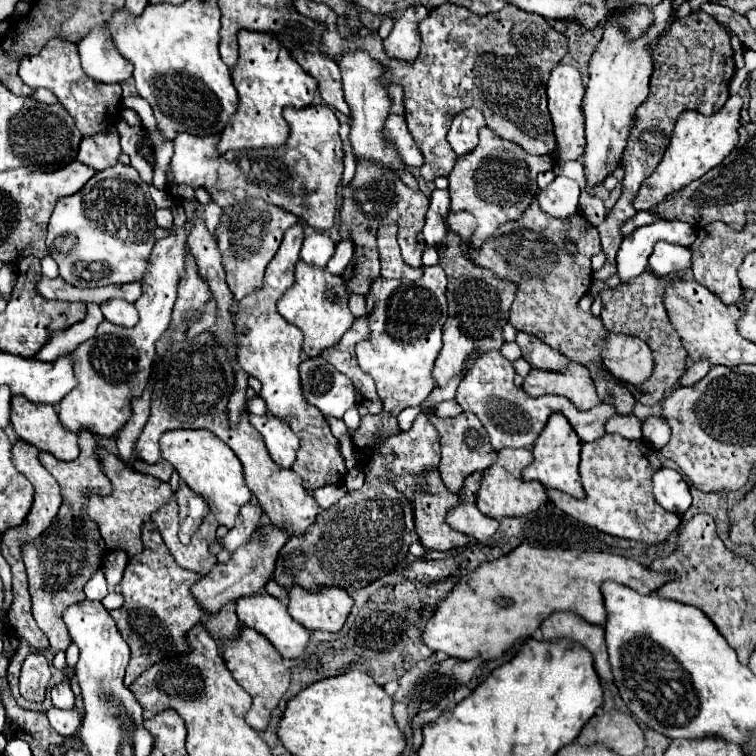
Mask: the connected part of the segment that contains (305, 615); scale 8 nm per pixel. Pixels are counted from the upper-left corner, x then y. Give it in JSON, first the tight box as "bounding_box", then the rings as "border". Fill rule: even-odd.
{"bounding_box":[288,588,354,632],"border":[[[290,588],[288,612],[310,632],[340,632],[352,606],[354,600],[344,588],[324,588],[324,592]]]}

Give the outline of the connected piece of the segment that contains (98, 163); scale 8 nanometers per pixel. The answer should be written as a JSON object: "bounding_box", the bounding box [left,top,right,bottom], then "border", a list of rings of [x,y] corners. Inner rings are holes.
{"bounding_box":[78,128,122,172],"border":[[[112,128],[108,132],[82,138],[82,144],[78,150],[78,162],[100,172],[110,166],[116,166],[120,154],[122,154],[120,134],[116,128]]]}

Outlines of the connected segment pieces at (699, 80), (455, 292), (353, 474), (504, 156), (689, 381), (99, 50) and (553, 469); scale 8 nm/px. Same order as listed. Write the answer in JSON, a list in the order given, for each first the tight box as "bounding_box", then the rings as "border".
[{"bounding_box":[593,12,734,280],"border":[[[692,12],[690,16],[684,18],[684,24],[682,20],[672,22],[668,26],[668,32],[662,34],[660,40],[654,44],[652,54],[654,54],[654,72],[650,78],[650,96],[638,108],[636,124],[630,130],[628,144],[622,156],[622,168],[626,172],[622,196],[612,208],[612,212],[606,216],[606,220],[598,226],[602,250],[606,254],[606,264],[598,272],[593,272],[595,280],[607,280],[614,272],[617,272],[616,255],[624,240],[620,228],[626,220],[636,216],[634,198],[642,182],[656,170],[658,162],[662,160],[670,144],[672,130],[674,130],[678,116],[690,108],[706,116],[716,114],[730,96],[728,84],[734,74],[730,32],[724,30],[712,16],[702,14],[702,12]]]},{"bounding_box":[434,230,518,388],"border":[[[452,230],[446,234],[444,244],[440,244],[436,250],[440,254],[440,266],[448,274],[448,320],[442,328],[444,346],[434,364],[434,380],[440,388],[444,388],[464,370],[464,364],[474,350],[486,354],[502,348],[502,328],[508,324],[510,304],[516,298],[518,282],[506,278],[502,280],[492,270],[474,264],[474,260],[464,254],[466,250],[462,248],[462,238]]]},{"bounding_box":[344,468,365,490],"border":[[[352,468],[348,470],[348,476],[344,478],[346,488],[350,490],[360,489],[365,482],[365,473],[360,468]]]},{"bounding_box":[448,128,554,248],"border":[[[482,128],[480,144],[466,156],[460,156],[454,170],[448,174],[450,180],[448,190],[452,198],[450,212],[466,210],[478,222],[470,238],[472,246],[480,248],[498,230],[500,224],[520,218],[526,210],[526,204],[530,204],[534,194],[538,192],[536,186],[538,172],[546,172],[552,168],[554,168],[552,156],[532,156],[518,144],[496,136],[490,128]]]},{"bounding_box":[680,360,712,386],"border":[[[698,360],[698,362],[692,362],[684,376],[680,378],[680,386],[694,386],[696,382],[700,382],[708,372],[710,372],[712,364],[708,364],[708,360]]]},{"bounding_box":[78,24,132,82],"border":[[[108,24],[92,28],[78,44],[84,72],[96,82],[124,82],[132,76],[132,64],[114,48]]]},{"bounding_box":[522,414,584,498],"border":[[[560,414],[552,416],[552,420],[548,420],[542,436],[536,440],[536,444],[532,448],[534,462],[532,462],[532,466],[524,468],[522,478],[526,482],[538,480],[544,488],[554,488],[554,490],[566,492],[566,494],[570,494],[574,498],[584,498],[584,488],[582,488],[580,472],[578,472],[578,466],[580,466],[580,448],[582,448],[582,442],[574,434],[574,430],[568,424],[568,420],[564,416],[560,416]]]}]

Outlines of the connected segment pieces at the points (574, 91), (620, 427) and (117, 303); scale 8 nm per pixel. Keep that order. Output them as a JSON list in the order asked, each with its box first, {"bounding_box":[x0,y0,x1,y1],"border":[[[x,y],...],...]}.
[{"bounding_box":[548,64,584,162],"border":[[[558,64],[548,78],[548,110],[554,120],[554,132],[558,138],[558,148],[554,158],[558,162],[566,160],[578,160],[584,152],[584,112],[582,112],[582,100],[584,100],[584,86],[580,72],[570,64]]]},{"bounding_box":[608,414,642,440],"border":[[[633,414],[618,416],[616,420],[608,420],[608,432],[620,434],[628,440],[640,440],[642,438],[642,422]]]},{"bounding_box":[100,300,138,326],"border":[[[108,300],[108,302],[102,302],[100,308],[102,308],[104,318],[118,326],[134,326],[138,320],[138,312],[134,304],[124,302],[124,300]]]}]

